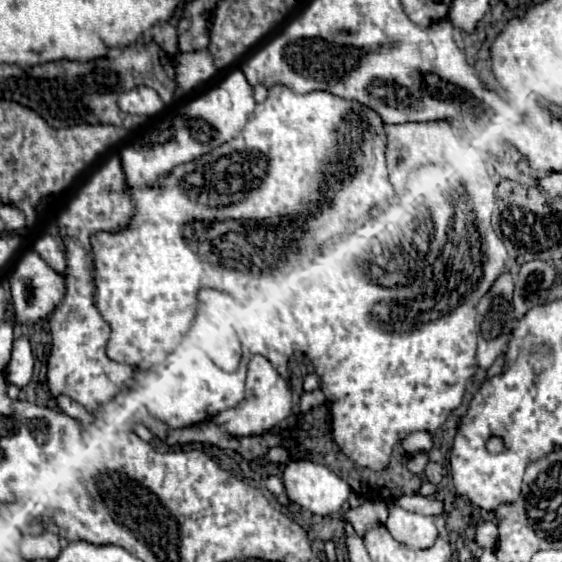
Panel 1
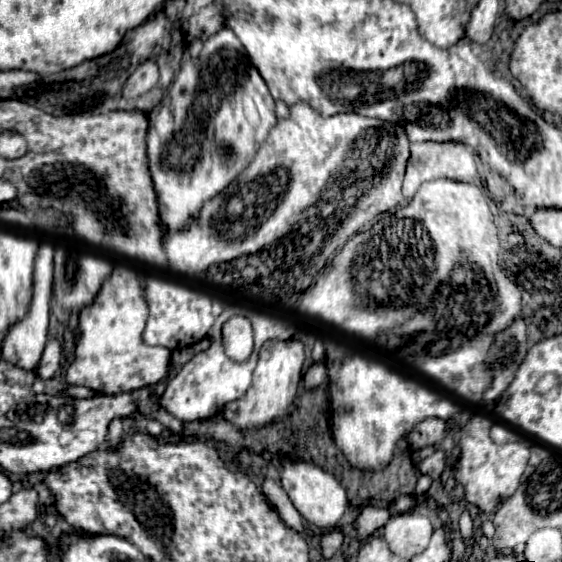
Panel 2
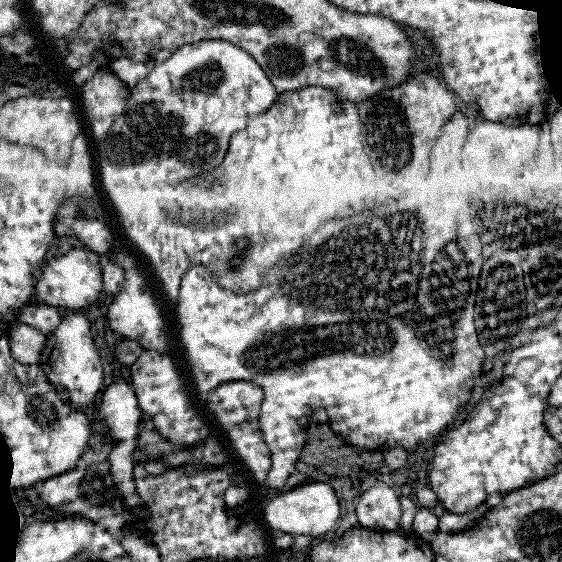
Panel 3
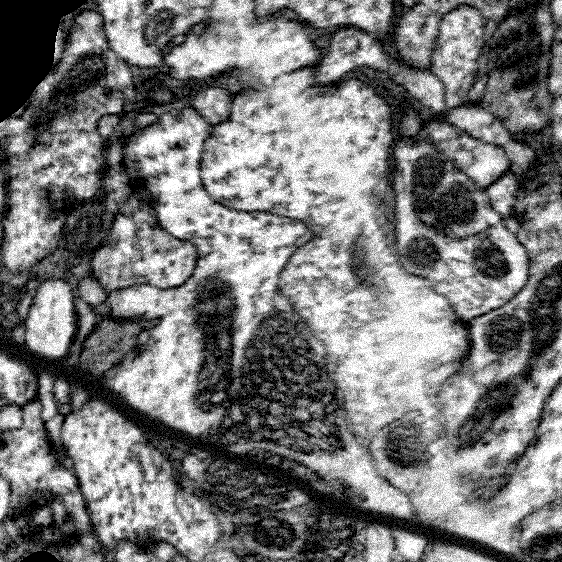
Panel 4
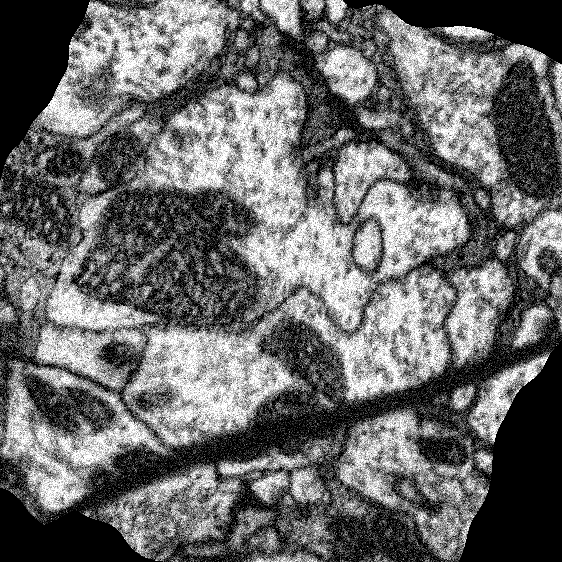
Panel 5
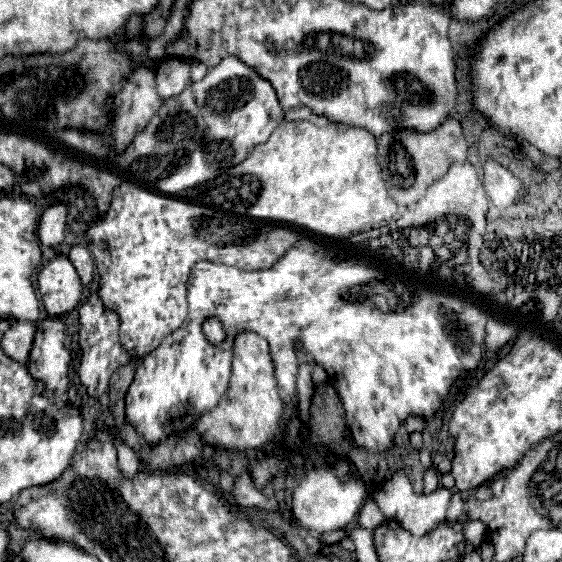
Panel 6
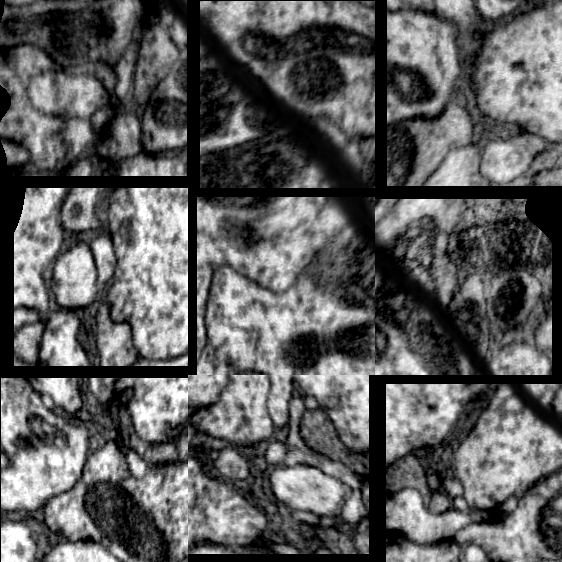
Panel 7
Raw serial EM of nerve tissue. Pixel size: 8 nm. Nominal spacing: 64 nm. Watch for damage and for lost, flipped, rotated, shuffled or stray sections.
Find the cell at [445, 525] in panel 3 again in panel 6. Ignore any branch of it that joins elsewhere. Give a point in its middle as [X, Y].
[422, 514]

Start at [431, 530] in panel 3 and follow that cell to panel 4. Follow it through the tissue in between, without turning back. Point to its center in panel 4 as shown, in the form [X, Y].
[60, 388]

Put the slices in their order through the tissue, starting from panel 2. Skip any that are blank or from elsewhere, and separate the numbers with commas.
2, 1, 5, 6, 7, 4, 3

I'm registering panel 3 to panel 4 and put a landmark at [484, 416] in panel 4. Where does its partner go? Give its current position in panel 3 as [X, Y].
[371, 65]

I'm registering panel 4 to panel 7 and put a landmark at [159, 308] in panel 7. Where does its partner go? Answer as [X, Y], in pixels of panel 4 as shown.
[250, 157]

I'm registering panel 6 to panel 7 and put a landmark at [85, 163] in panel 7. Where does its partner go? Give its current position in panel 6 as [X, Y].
[70, 182]

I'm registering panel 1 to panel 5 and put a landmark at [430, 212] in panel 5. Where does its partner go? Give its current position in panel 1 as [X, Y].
[177, 401]

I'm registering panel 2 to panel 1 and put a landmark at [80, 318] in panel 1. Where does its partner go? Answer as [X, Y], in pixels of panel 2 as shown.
[116, 303]

